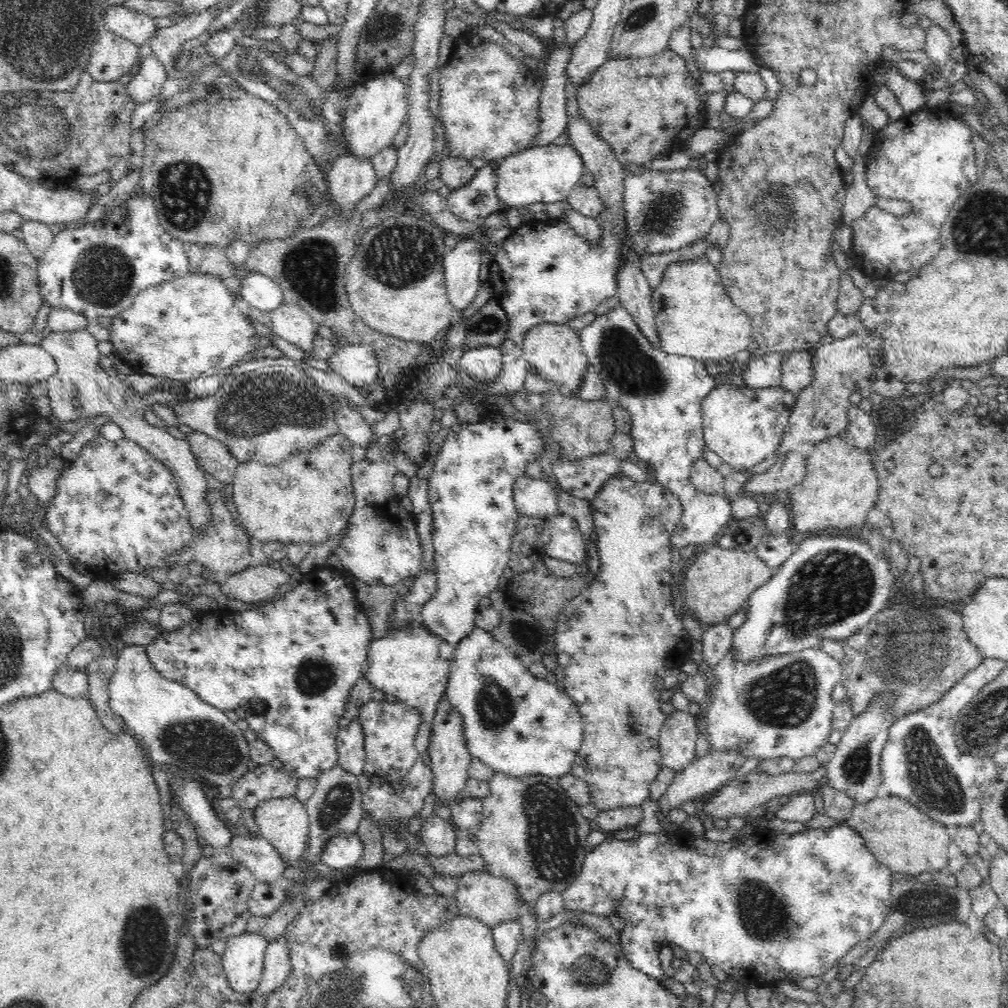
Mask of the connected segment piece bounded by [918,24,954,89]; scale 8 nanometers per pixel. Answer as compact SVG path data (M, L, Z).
M932 24L926 34L926 55L932 60L932 66L926 71L921 79L918 80L920 86L925 87L939 75L939 72L944 68L946 62L951 57L954 50L954 45L951 43L950 37L946 35L946 31L937 24Z

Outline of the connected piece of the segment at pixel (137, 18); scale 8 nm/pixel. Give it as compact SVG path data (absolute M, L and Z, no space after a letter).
M105 5L103 18L109 31L126 38L138 47L150 44L154 32L158 30L154 18L129 10L122 5Z

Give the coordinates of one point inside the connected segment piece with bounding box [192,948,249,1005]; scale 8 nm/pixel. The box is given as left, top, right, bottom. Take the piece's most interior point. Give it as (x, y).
(208, 966)

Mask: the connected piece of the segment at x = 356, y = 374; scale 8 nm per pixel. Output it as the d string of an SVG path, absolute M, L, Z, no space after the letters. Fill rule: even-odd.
M344 344L328 358L330 370L340 374L350 386L374 385L380 366L376 351L367 344Z

